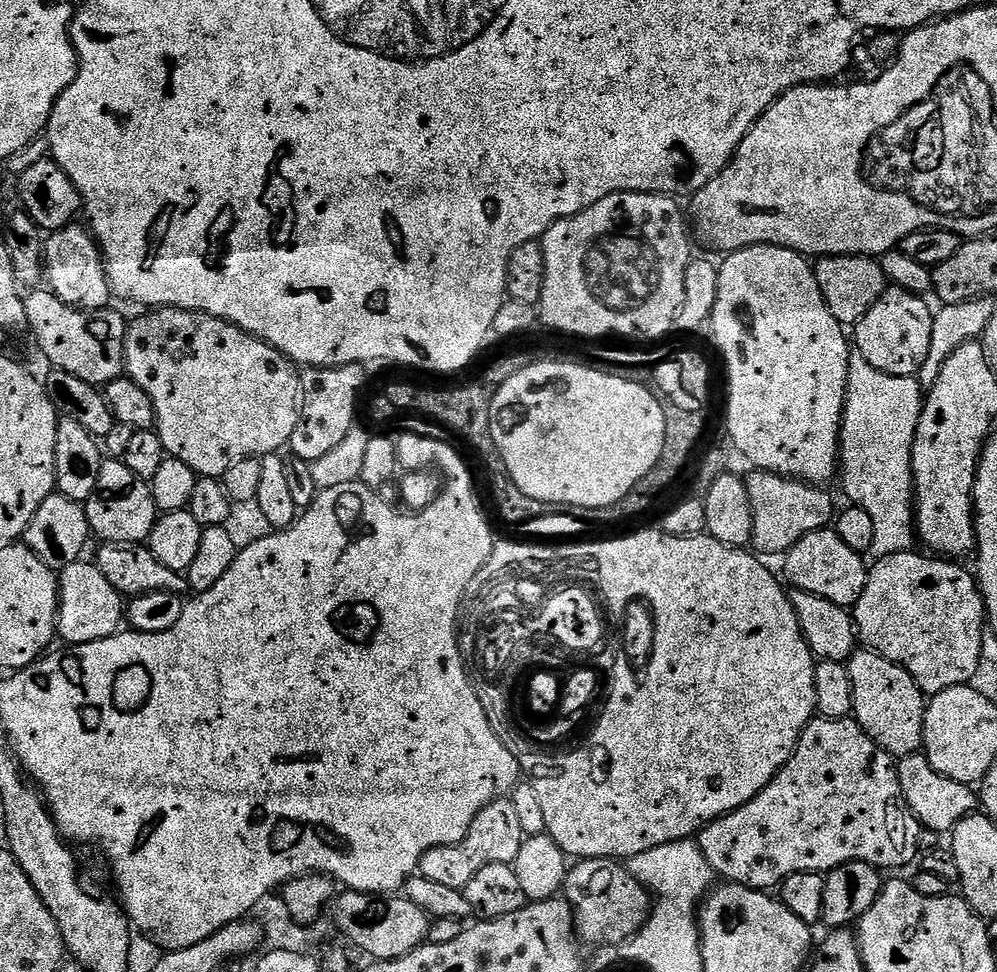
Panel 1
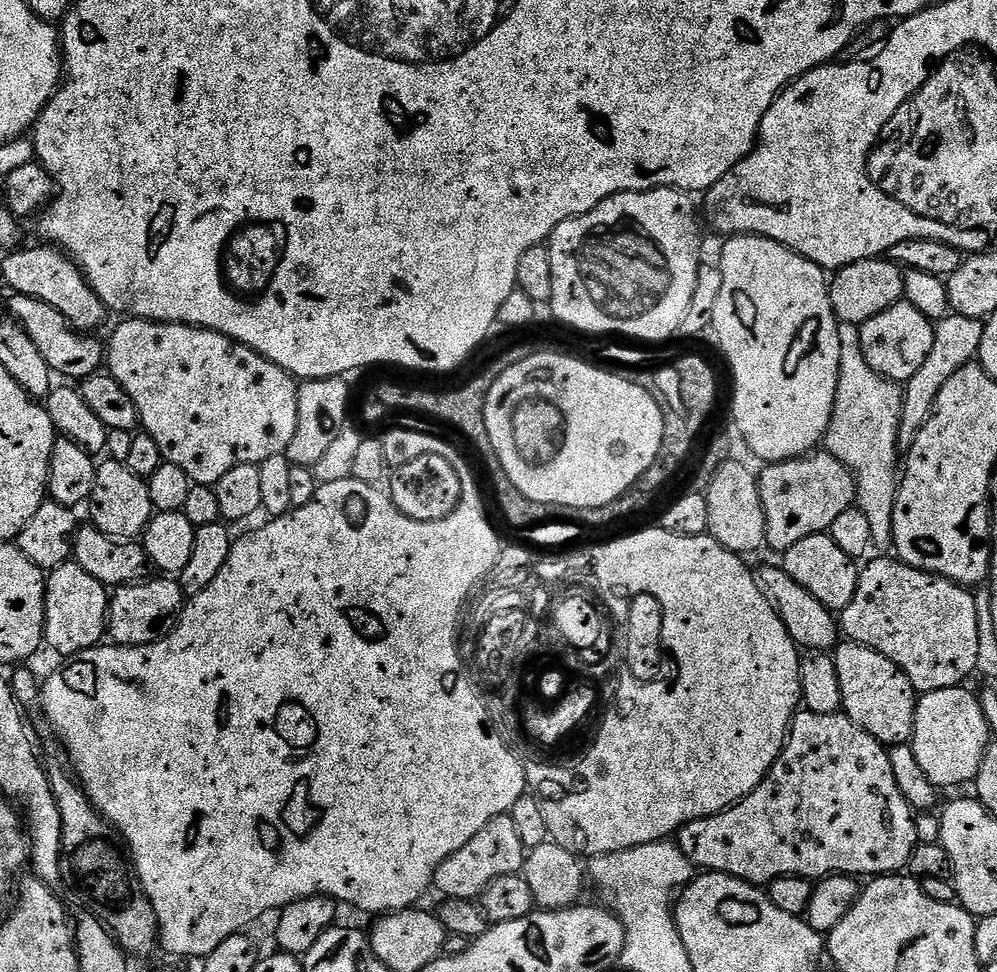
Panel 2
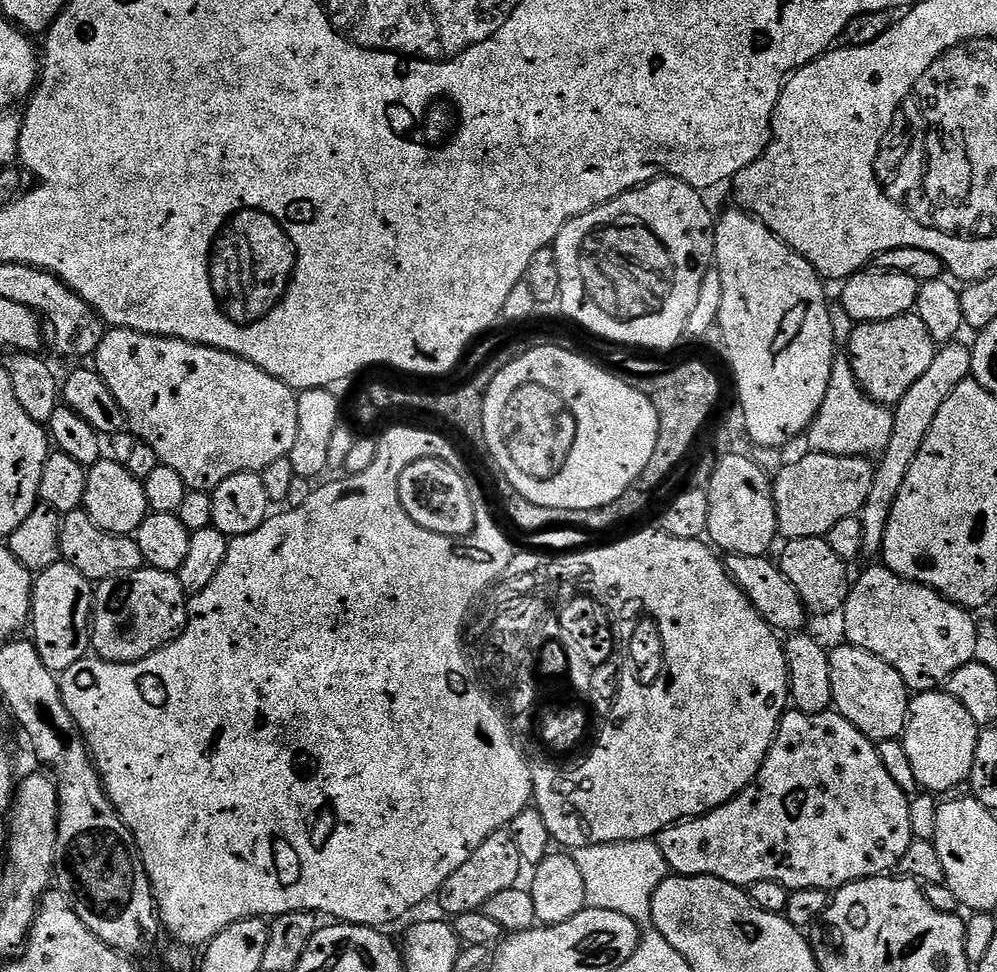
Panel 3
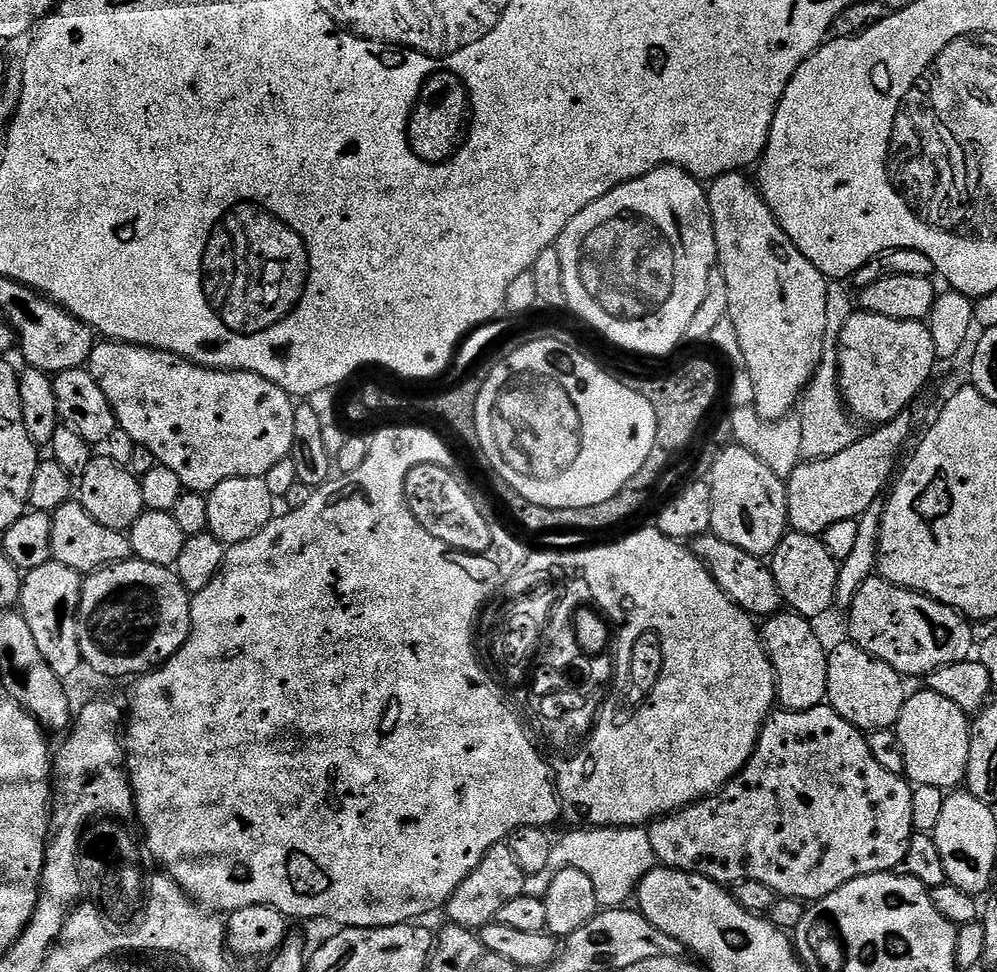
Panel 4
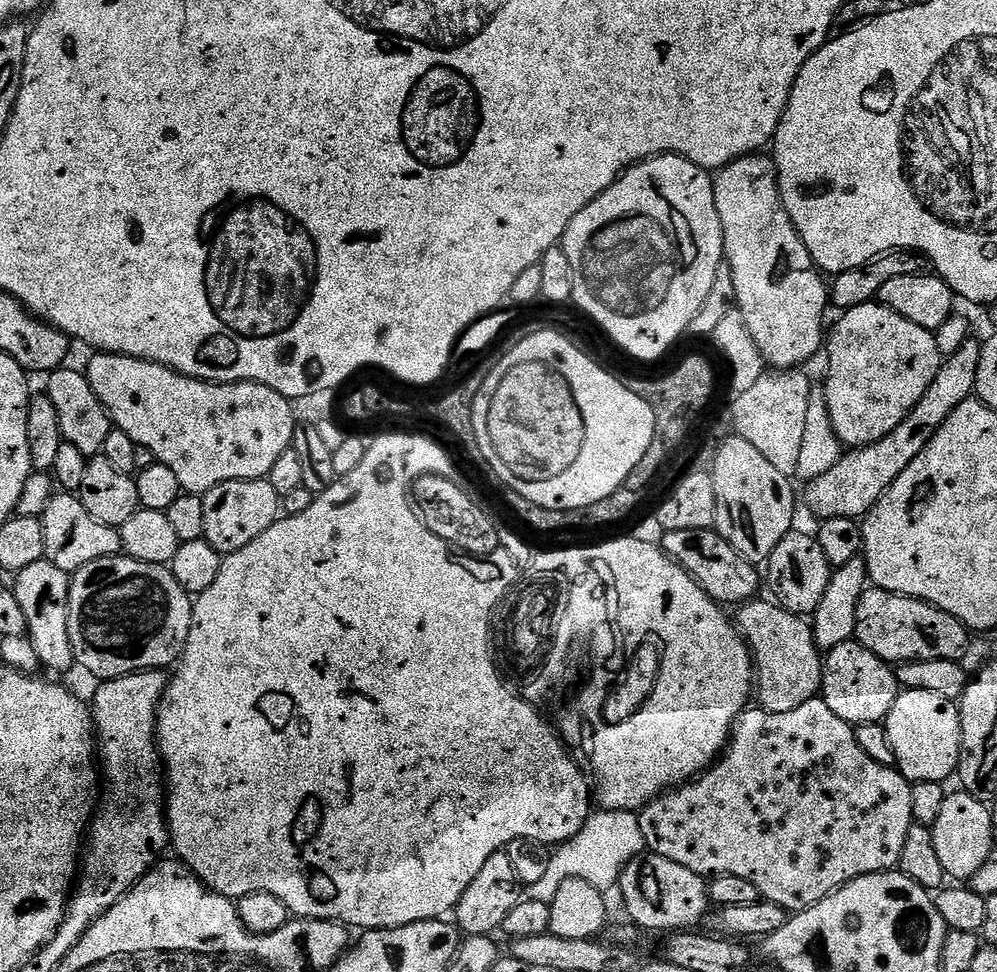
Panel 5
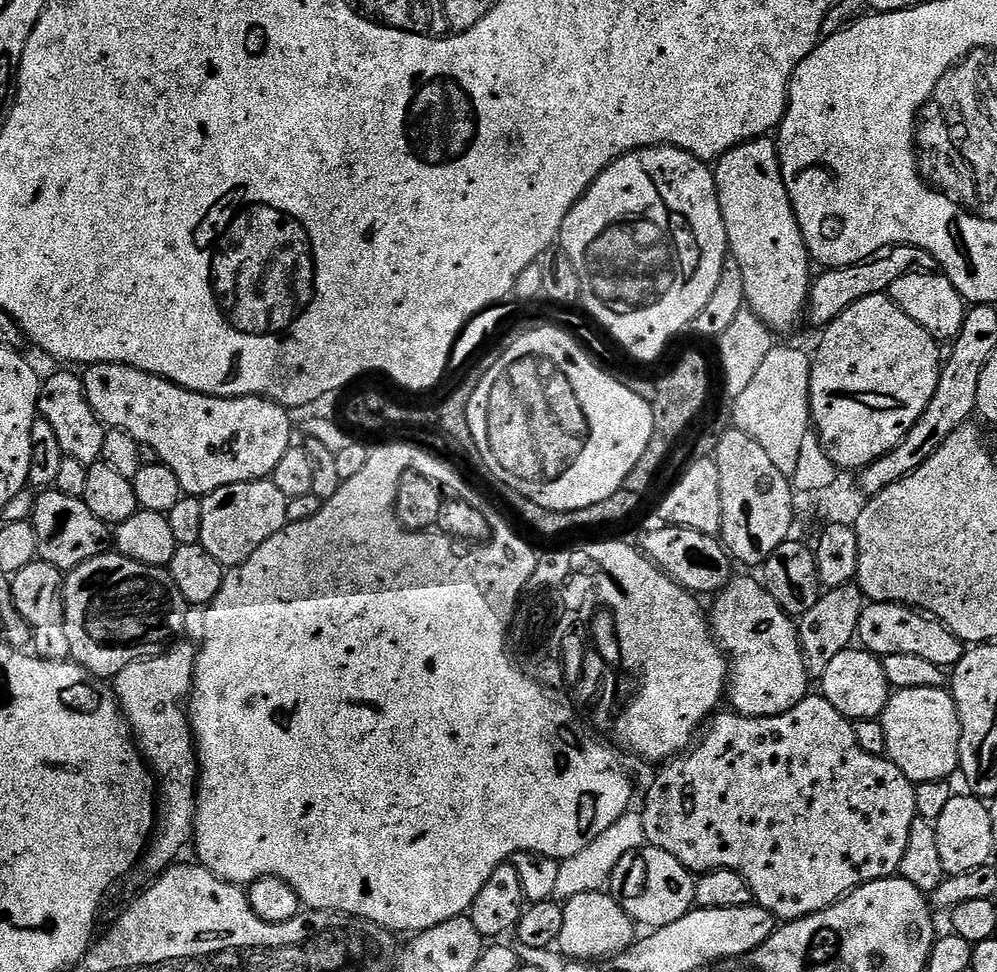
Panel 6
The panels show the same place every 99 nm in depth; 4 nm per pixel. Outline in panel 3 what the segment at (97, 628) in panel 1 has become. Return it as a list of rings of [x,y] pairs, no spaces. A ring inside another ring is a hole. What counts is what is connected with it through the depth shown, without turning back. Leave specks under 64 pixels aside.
[[[57,562],[35,577],[32,585],[30,636],[50,671],[65,672],[89,655],[92,642],[94,584],[74,566]]]

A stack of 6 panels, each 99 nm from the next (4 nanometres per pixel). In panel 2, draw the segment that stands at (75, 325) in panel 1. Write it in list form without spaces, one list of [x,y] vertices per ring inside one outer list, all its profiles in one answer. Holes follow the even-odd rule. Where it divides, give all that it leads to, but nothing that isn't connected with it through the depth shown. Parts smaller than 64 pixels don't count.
[[[13,295],[11,299],[11,315],[24,327],[26,334],[30,334],[34,346],[38,346],[42,358],[46,358],[53,373],[60,375],[61,372],[64,376],[73,376],[73,381],[79,382],[84,377],[97,375],[101,371],[106,360],[106,348],[101,341],[99,344],[95,340],[95,335],[77,332],[66,322],[66,318],[62,318],[62,314],[58,314],[58,310],[54,310],[54,306],[35,300],[33,296]]]

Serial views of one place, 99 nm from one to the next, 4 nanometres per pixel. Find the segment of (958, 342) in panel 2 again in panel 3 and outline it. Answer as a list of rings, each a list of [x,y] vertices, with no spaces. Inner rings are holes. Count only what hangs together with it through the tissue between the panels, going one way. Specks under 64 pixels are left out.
[[[951,342],[937,351],[934,362],[930,362],[926,374],[910,386],[910,390],[894,405],[892,417],[894,430],[890,433],[888,448],[879,457],[876,470],[876,481],[870,489],[870,498],[866,498],[864,508],[858,517],[862,526],[863,555],[881,555],[886,526],[890,522],[890,510],[894,510],[894,502],[898,498],[898,490],[902,490],[902,482],[906,482],[906,474],[910,474],[910,466],[914,466],[914,458],[918,458],[918,450],[922,450],[922,442],[926,442],[926,434],[930,434],[930,426],[934,426],[934,418],[938,418],[938,410],[942,410],[942,402],[954,394],[954,386],[958,386],[972,374],[972,349],[966,343]]]

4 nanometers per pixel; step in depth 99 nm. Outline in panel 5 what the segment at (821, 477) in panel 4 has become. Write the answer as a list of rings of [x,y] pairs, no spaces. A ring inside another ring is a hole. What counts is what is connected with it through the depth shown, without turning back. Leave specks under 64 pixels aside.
[[[969,338],[956,354],[950,355],[943,361],[934,374],[934,382],[930,382],[930,390],[922,394],[922,402],[910,410],[910,414],[886,438],[874,442],[865,448],[854,448],[845,451],[838,463],[822,474],[822,478],[814,478],[807,485],[808,504],[819,515],[821,521],[846,518],[856,520],[867,516],[868,511],[886,494],[886,490],[922,454],[926,442],[934,438],[938,426],[962,406],[962,402],[973,399],[978,378],[978,362],[980,361],[981,341]]]

